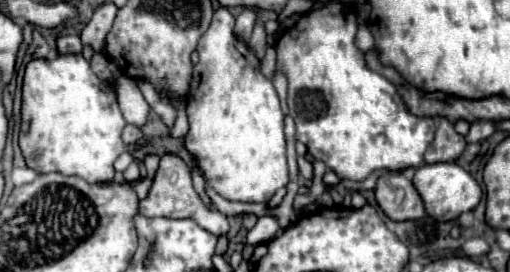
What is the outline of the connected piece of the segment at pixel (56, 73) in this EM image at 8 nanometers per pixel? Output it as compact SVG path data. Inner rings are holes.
M82 54L56 56L54 60L30 60L24 72L22 84L22 114L30 114L30 128L26 134L20 134L20 150L28 168L46 174L58 172L64 176L80 176L90 184L106 184L114 180L114 160L126 152L126 146L120 138L126 120L118 108L116 92L108 82L102 82L92 70L88 60Z

